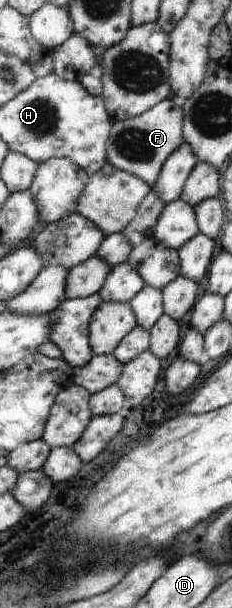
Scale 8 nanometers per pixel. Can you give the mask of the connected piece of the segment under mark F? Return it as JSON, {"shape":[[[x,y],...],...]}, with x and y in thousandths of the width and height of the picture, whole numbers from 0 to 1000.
{"shape":[[[716,160],[625,186],[534,197],[487,197],[474,234],[461,237],[461,266],[569,285],[659,308],[724,260],[793,235],[789,178],[772,166]]]}

